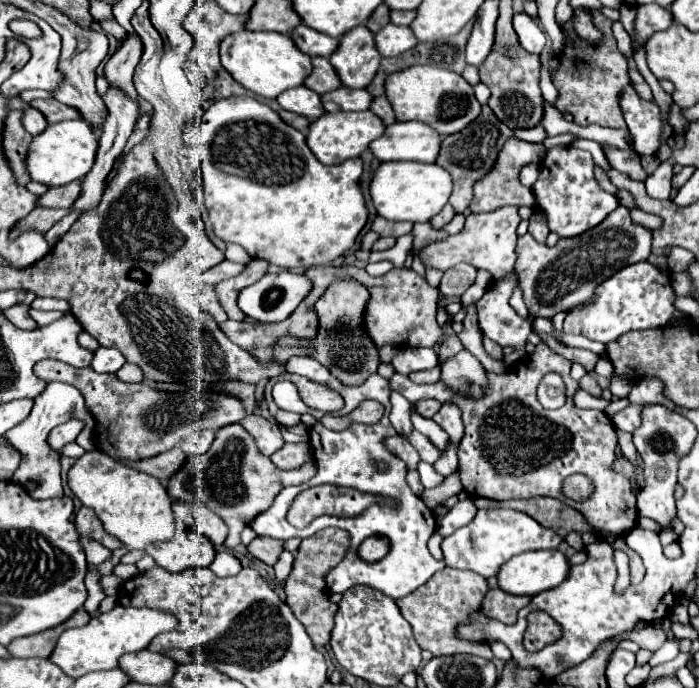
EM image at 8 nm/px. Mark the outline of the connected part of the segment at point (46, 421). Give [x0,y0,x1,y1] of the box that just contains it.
[5,382,95,498]

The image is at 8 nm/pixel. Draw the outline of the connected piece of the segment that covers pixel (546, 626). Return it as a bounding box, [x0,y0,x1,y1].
[525,612,562,650]

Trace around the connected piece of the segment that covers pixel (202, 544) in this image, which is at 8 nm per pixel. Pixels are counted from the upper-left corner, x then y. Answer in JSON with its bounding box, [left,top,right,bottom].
[145,530,215,572]

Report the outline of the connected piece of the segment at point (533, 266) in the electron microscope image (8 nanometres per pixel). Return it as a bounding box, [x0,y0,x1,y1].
[514,206,651,318]

